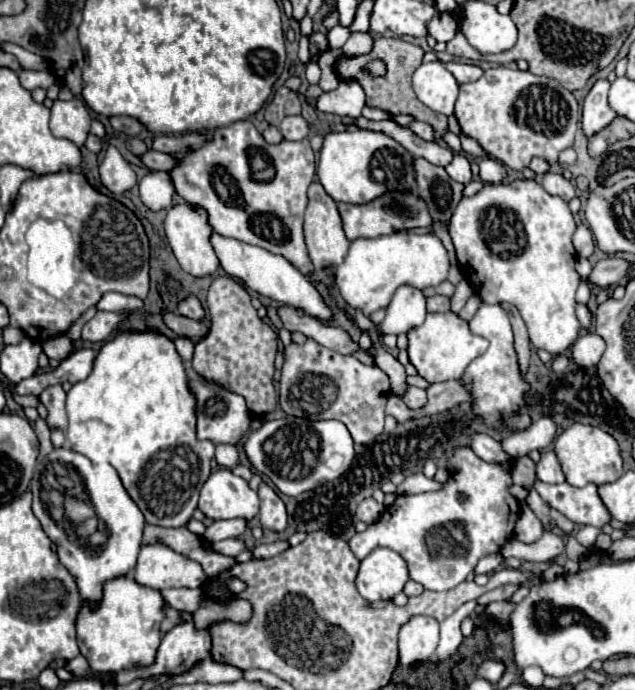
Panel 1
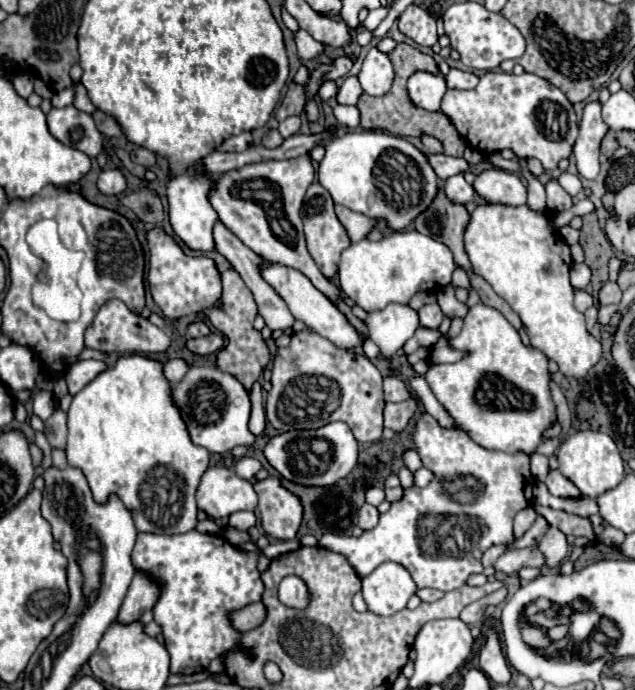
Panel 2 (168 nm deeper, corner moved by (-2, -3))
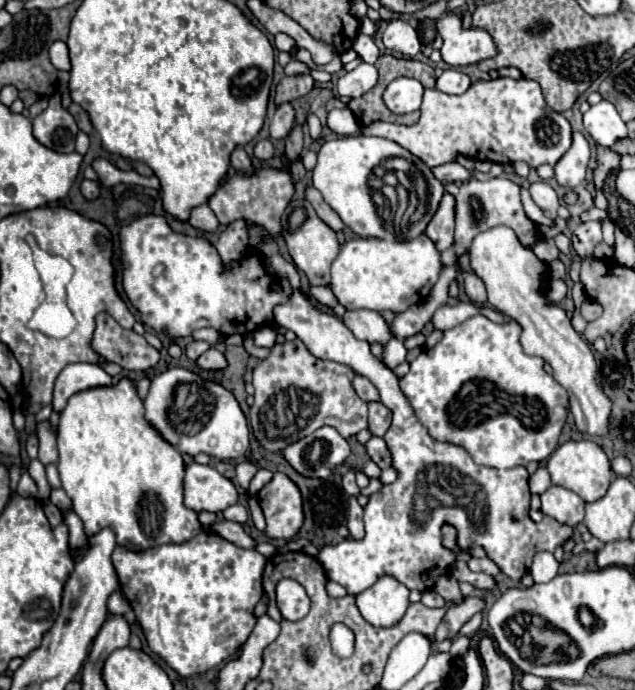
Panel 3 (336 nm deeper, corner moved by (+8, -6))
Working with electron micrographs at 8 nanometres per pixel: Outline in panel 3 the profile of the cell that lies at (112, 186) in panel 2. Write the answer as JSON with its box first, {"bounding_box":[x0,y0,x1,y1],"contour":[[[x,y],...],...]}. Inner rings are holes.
{"bounding_box":[80,180,100,200],"contour":[[[82,180],[82,184],[80,184],[80,192],[82,192],[82,196],[84,196],[86,200],[94,200],[94,198],[98,198],[98,194],[100,194],[98,184],[92,182],[92,180]]]}

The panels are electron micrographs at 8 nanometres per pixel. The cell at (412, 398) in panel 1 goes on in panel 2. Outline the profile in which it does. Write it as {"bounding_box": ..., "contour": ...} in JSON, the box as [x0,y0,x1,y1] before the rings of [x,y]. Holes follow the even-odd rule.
{"bounding_box":[384,375,412,403],"contour":[[[392,375],[384,377],[384,399],[386,401],[400,403],[400,401],[406,401],[410,397],[412,397],[412,391],[410,391],[410,387],[402,379],[392,377]]]}

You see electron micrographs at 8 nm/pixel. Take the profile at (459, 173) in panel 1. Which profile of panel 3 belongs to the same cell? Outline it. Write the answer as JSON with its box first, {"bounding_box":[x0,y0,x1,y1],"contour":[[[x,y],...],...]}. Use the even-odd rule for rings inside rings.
{"bounding_box":[426,192,454,252],"contour":[[[448,192],[444,194],[438,212],[434,214],[432,222],[426,228],[426,236],[436,244],[440,252],[444,252],[452,244],[454,240],[454,196],[452,194]]]}

